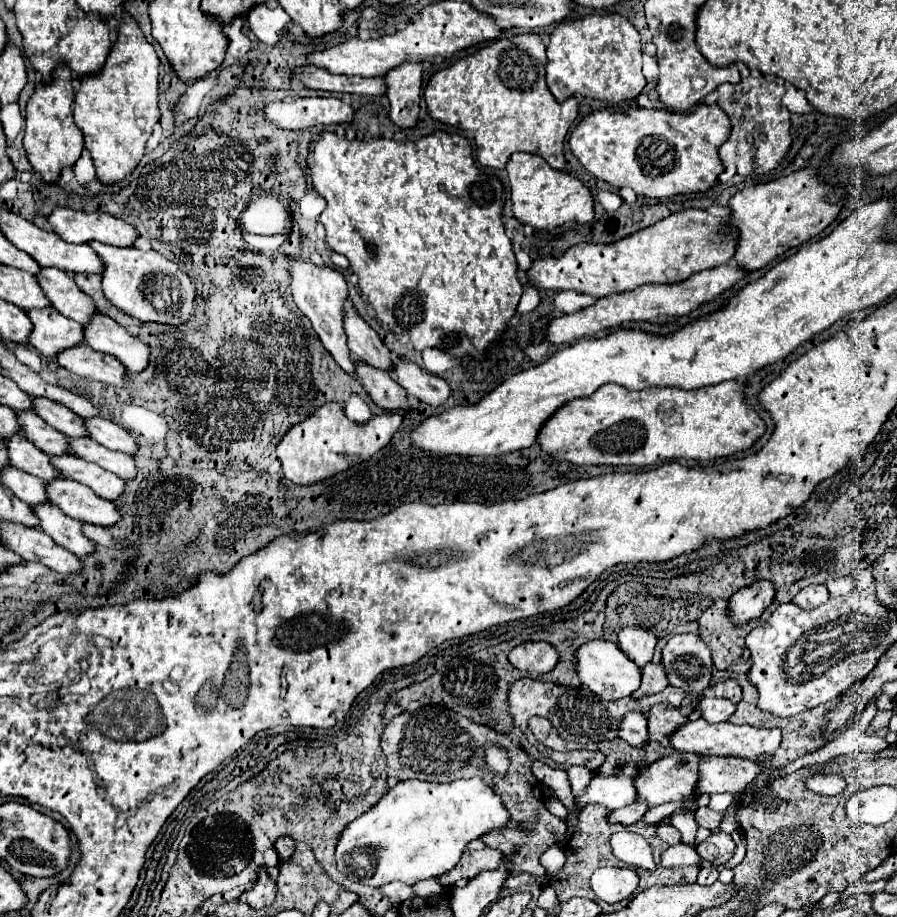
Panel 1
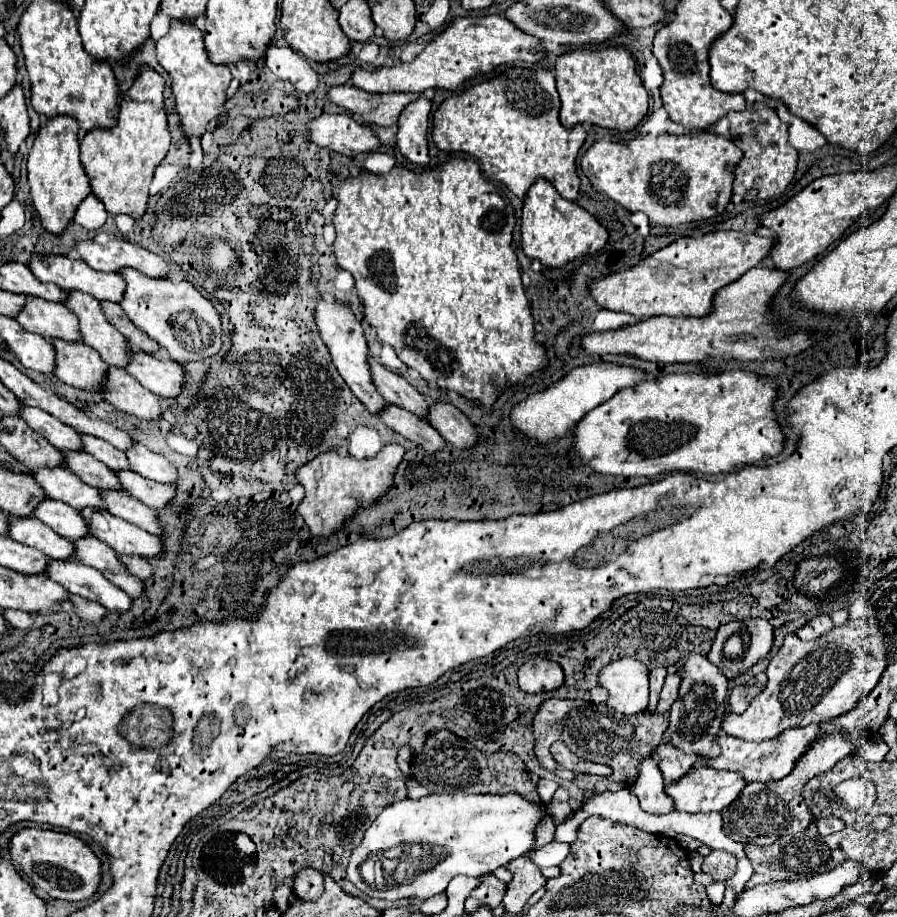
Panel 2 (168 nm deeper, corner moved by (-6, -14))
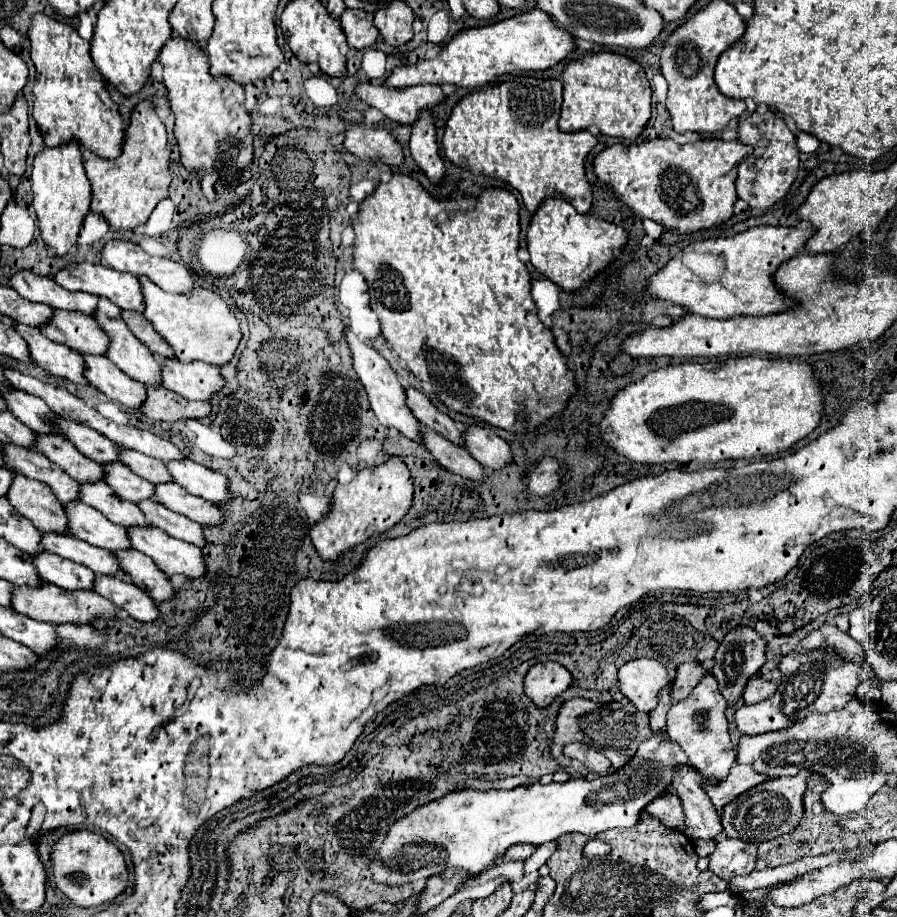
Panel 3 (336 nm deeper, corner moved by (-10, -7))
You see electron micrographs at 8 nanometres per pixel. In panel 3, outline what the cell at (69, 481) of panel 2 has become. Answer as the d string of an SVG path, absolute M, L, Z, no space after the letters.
M82 482L80 484L80 500L96 510L100 510L108 520L120 526L142 526L146 524L138 506L130 500L122 500L114 490L104 482Z

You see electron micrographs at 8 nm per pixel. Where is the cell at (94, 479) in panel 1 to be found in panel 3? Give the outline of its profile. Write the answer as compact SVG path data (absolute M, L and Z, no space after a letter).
M140 500L138 508L144 512L146 522L168 532L172 538L196 544L202 548L204 544L204 534L202 534L202 526L178 512L168 510L166 506L162 506L160 502L154 500Z

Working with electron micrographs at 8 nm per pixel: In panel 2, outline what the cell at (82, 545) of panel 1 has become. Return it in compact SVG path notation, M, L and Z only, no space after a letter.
M84 537L84 539L78 539L74 543L74 559L84 563L84 565L90 565L98 571L102 571L102 575L112 581L114 585L118 585L122 591L126 591L132 599L140 597L142 591L144 591L144 581L140 581L138 577L134 577L126 565L120 561L118 553L102 543L100 539L94 539L94 537Z

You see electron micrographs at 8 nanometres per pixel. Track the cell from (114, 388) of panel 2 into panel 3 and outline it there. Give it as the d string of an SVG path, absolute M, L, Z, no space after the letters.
M146 386L146 400L140 410L152 420L176 422L180 418L202 418L210 414L210 402L186 400L164 386Z

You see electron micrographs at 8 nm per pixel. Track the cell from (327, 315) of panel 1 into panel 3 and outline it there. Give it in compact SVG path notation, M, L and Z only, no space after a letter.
M350 326L344 328L344 338L348 342L348 348L352 352L352 362L354 362L354 370L360 378L360 382L364 384L366 388L366 394L368 394L368 400L370 400L370 406L376 414L376 418L384 424L384 426L394 426L396 430L400 430L406 438L410 440L418 440L420 434L418 434L418 420L414 418L414 414L410 412L410 408L406 406L406 394L404 394L404 388L402 384L398 382L398 376L394 374L394 370L390 368L388 360L376 350L372 348L370 344L364 344L352 330Z

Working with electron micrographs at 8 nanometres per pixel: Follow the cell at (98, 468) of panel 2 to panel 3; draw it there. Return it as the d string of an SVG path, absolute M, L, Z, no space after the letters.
M120 462L114 464L102 464L104 470L104 482L124 500L138 502L144 498L152 498L154 494L154 484L136 476L130 468L122 466Z

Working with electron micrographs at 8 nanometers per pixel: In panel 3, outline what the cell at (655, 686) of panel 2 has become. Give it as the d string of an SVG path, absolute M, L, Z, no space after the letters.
M664 686L658 694L658 706L650 712L654 738L640 744L634 760L616 774L592 782L578 778L564 784L532 784L512 790L458 790L418 806L390 824L380 850L368 862L372 880L388 886L402 886L438 876L448 868L480 874L516 844L542 846L568 832L594 836L610 828L634 826L644 806L670 788L674 778L672 768L676 764L688 764L686 754L658 734L658 730L666 726L666 712L670 706L670 686Z

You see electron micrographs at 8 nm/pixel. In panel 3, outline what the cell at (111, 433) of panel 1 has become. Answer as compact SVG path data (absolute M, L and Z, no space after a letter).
M190 458L170 460L170 462L166 462L166 468L168 468L172 480L178 482L180 486L184 486L190 494L202 496L214 504L226 502L232 496L228 478L224 474L212 472L212 470L192 462Z

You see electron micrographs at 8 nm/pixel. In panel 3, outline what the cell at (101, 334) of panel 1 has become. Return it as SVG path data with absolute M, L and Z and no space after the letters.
M158 358L158 362L162 386L188 400L208 400L224 384L218 366L198 360L182 364L176 358Z

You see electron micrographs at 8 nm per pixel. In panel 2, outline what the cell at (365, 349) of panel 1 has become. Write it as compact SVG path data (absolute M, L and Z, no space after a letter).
M370 357L370 369L374 375L374 385L378 389L378 393L390 403L390 405L398 405L404 407L406 411L414 413L416 417L420 417L422 421L428 421L428 409L430 403L424 399L424 395L420 395L402 375L388 371L386 367L382 367L380 363L376 363Z

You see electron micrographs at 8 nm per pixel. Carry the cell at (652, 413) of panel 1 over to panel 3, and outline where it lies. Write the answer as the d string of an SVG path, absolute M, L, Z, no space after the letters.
M736 356L736 358L728 358L728 360L714 360L714 362L686 362L680 366L668 366L668 368L660 368L654 372L648 372L642 380L636 380L632 384L628 384L626 388L622 388L616 396L612 396L612 400L608 402L608 408L602 416L600 422L600 436L602 440L620 456L628 458L630 462L638 462L638 464L664 464L664 462L690 462L690 460L698 460L702 464L710 464L710 462L722 462L722 460L738 460L738 458L758 458L758 456L770 456L770 454L778 454L788 450L790 446L794 446L798 440L806 438L820 422L822 416L822 398L820 398L820 388L818 382L812 374L812 366L804 364L804 362L788 362L788 360L770 360L770 358L760 358L760 356Z

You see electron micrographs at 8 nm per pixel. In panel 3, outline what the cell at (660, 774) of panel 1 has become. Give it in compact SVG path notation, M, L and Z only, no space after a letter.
M734 764L728 772L728 776L716 784L704 784L704 792L710 796L714 808L724 808L730 800L734 800L736 796L740 796L742 792L746 792L748 788L752 788L754 784L760 784L768 780L768 776L762 776L758 772L754 772L754 768L750 766L740 766Z

